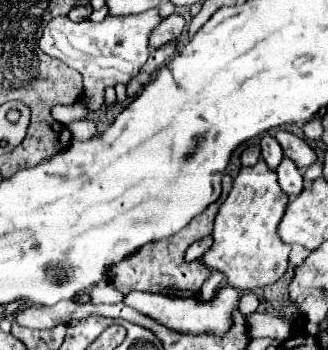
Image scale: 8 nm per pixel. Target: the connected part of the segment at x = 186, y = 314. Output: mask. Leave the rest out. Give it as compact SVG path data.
M233 287L219 289L217 297L211 303L199 303L195 299L181 299L181 297L167 297L167 295L153 295L143 291L131 291L125 295L125 303L133 309L163 321L163 325L171 329L179 329L181 333L225 333L231 327L231 309L237 309L239 293Z

